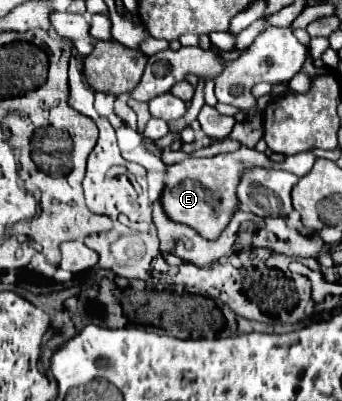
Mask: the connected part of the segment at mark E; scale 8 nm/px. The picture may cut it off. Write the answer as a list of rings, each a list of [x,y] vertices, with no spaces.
[[[241,147],[235,153],[225,153],[225,155],[215,155],[211,159],[185,159],[177,165],[171,165],[167,185],[163,189],[163,207],[167,215],[173,221],[191,225],[195,231],[199,231],[205,239],[215,239],[225,225],[229,223],[233,211],[237,209],[237,195],[235,187],[239,181],[239,175],[245,167],[251,165],[263,165],[263,167],[277,167],[277,169],[287,169],[293,171],[297,177],[303,177],[305,173],[311,171],[315,161],[315,155],[311,151],[297,153],[287,157],[283,163],[271,163],[265,153],[249,147]]]

